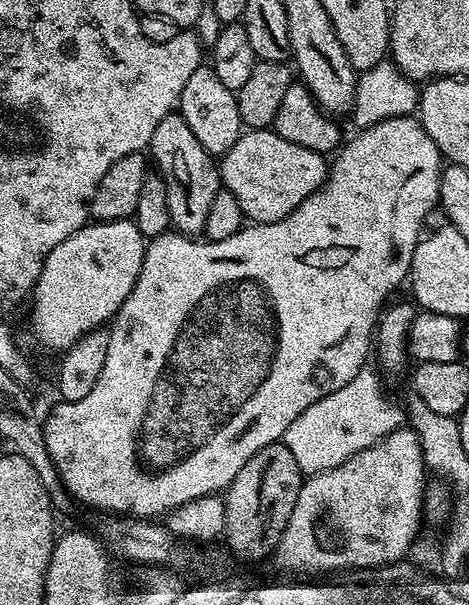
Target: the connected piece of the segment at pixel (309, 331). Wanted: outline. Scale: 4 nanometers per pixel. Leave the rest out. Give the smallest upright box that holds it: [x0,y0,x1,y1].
[43,114,443,517]

